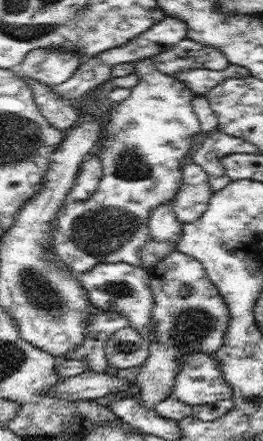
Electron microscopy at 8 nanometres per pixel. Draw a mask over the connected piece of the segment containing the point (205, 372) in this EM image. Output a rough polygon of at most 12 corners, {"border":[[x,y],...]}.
{"border":[[214,353],[180,359],[171,395],[190,405],[232,399]]}

